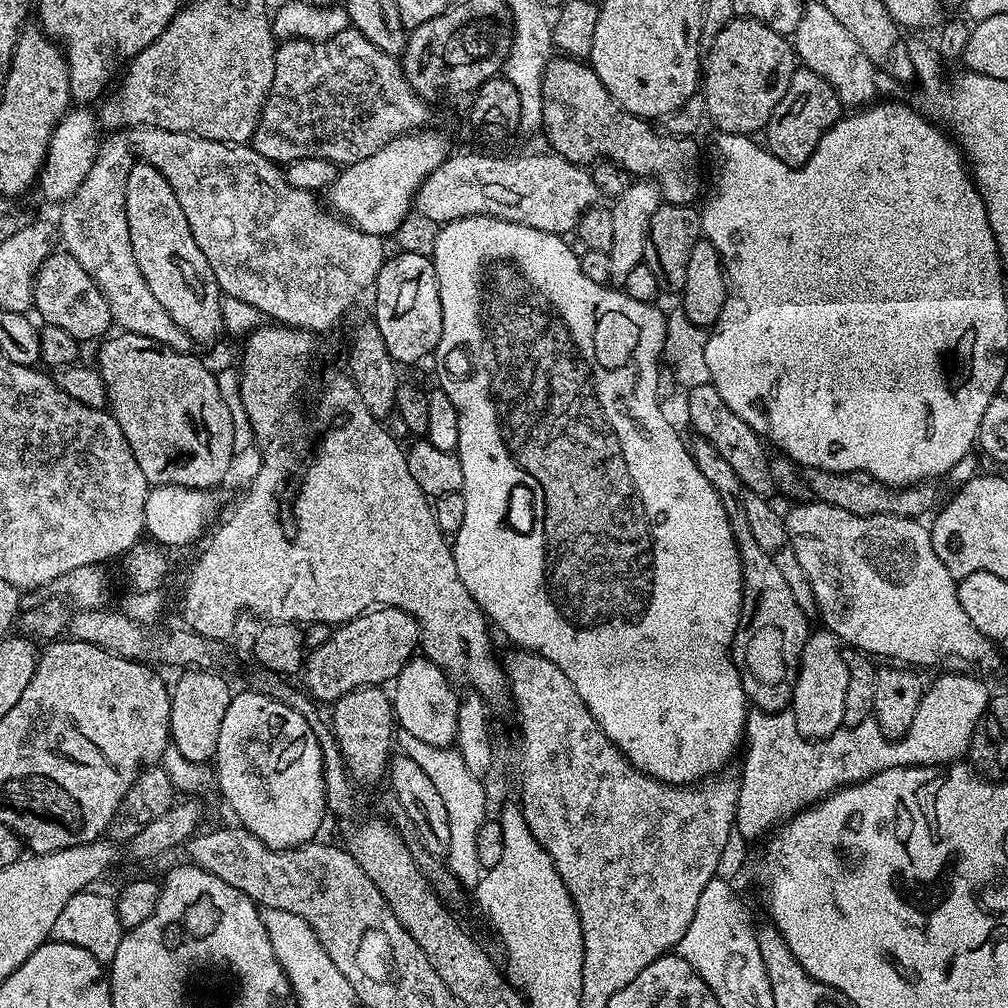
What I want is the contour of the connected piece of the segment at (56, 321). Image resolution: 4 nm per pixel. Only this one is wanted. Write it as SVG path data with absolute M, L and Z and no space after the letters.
M66 250L53 251L42 262L34 282L32 303L34 312L41 316L44 324L58 326L74 334L74 338L81 342L92 340L95 336L103 337L109 331L107 328L114 324L110 306L102 290L95 284L92 275L82 270L78 258L74 258Z

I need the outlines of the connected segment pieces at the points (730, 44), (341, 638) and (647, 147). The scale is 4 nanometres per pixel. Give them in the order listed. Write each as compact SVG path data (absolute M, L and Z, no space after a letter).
M733 18L726 27L719 32L714 38L712 44L707 45L706 55L702 60L702 95L704 97L704 110L709 121L712 120L717 124L720 132L729 132L730 134L738 134L739 136L752 136L756 131L767 129L770 114L774 114L774 106L778 106L778 102L782 102L782 94L786 94L786 90L790 86L790 78L796 73L798 67L798 57L794 51L793 45L790 43L789 37L778 34L774 30L770 30L770 26L766 26L757 20L749 20L747 18Z
M381 607L356 616L333 631L332 637L322 646L307 653L302 677L313 701L341 700L346 693L356 688L384 686L395 681L420 648L420 628L416 619L401 608Z
M563 54L549 59L542 72L540 105L542 136L548 139L552 147L549 149L555 155L581 166L612 161L632 178L651 178L666 204L692 206L701 199L700 148L695 144L697 141L690 136L655 132L645 117L627 112L610 95L606 86L602 86L591 63L573 60Z

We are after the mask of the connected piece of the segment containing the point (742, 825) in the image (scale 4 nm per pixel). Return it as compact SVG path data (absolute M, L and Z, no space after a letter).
M968 674L956 675L960 676L940 676L933 684L931 681L925 687L924 699L918 702L918 710L914 714L914 722L910 722L910 730L906 730L906 734L899 736L897 740L882 734L875 718L858 722L858 726L853 728L839 728L825 740L808 740L798 734L798 722L794 722L791 711L749 711L748 718L744 721L746 747L742 752L744 769L738 772L740 789L734 831L747 842L754 842L759 836L764 835L768 828L775 829L783 825L797 812L815 805L831 792L837 792L839 788L847 788L850 784L861 784L882 770L934 768L959 761L967 753L974 730L982 714L988 709L990 691L988 692L987 686L982 681L964 676Z

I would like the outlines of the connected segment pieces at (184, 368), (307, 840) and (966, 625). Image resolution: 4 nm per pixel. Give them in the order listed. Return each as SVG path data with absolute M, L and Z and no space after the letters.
M121 331L119 335L109 335L103 341L105 344L94 364L106 386L107 411L111 412L118 426L122 426L122 434L126 434L126 442L138 466L142 466L142 474L146 474L152 486L215 489L215 484L227 478L232 468L232 456L237 455L234 422L228 404L218 390L217 373L192 356L191 351L179 352L142 334Z
M255 690L247 691L237 691L232 697L230 706L226 706L226 718L222 718L222 730L218 730L218 746L214 757L216 784L222 791L228 792L225 794L224 800L232 807L233 814L240 819L237 821L247 832L257 836L266 846L271 848L298 848L301 844L311 844L319 837L316 835L319 834L320 827L324 824L324 816L326 817L322 754L319 752L318 740L309 731L306 718L302 716L299 710L294 710L290 705L283 704L283 699L268 697Z
M809 502L807 504L796 504L789 512L783 513L784 529L788 535L788 545L794 550L794 555L798 557L798 562L802 565L802 570L806 573L806 578L810 578L810 586L814 590L816 599L816 611L819 619L824 619L823 627L832 632L841 645L849 648L857 648L859 652L866 652L873 658L879 656L889 656L889 661L899 662L904 666L915 666L917 669L932 668L935 664L950 663L964 670L967 664L977 664L984 672L992 672L1000 664L1000 656L996 653L997 645L991 640L987 640L979 630L970 622L970 617L966 615L966 610L962 610L962 602L958 602L956 585L958 581L952 577L950 570L942 566L942 558L934 554L932 545L932 533L927 527L924 528L919 519L907 518L905 516L859 516L850 514L850 510L838 510L838 506L830 506L819 502Z

